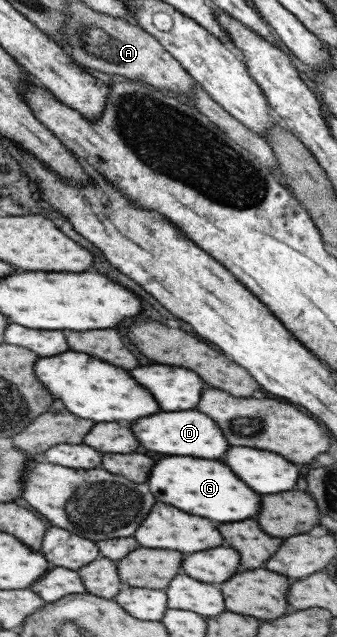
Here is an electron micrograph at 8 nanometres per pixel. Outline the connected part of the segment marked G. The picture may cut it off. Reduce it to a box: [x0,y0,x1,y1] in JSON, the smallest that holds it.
[146,457,260,523]

